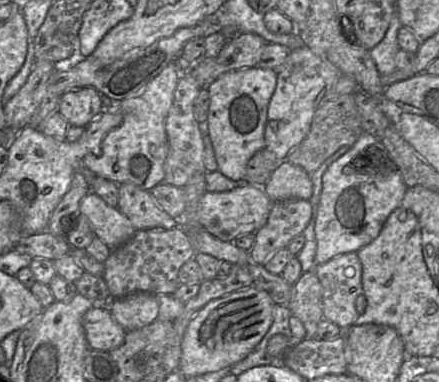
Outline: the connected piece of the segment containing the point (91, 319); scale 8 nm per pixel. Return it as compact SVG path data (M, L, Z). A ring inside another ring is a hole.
M95 304L82 318L82 325L91 349L109 352L121 346L126 331L112 317L108 306Z

